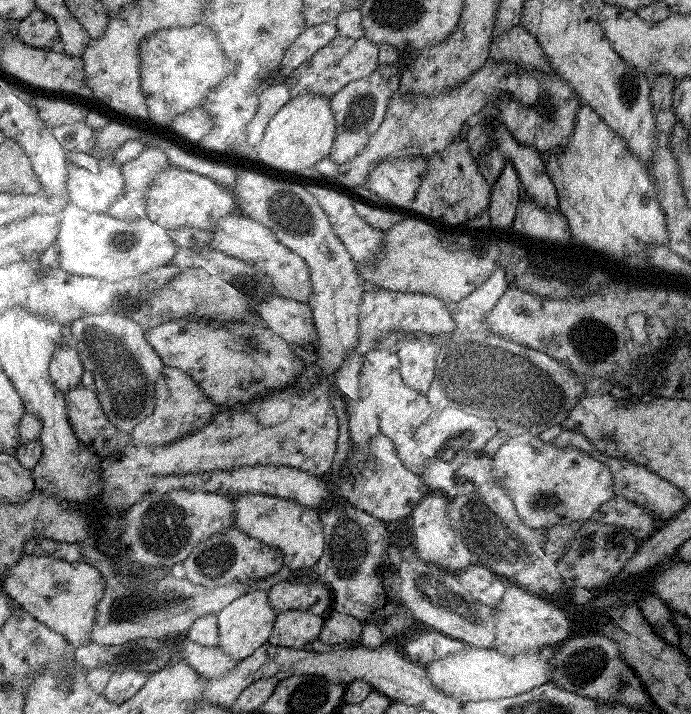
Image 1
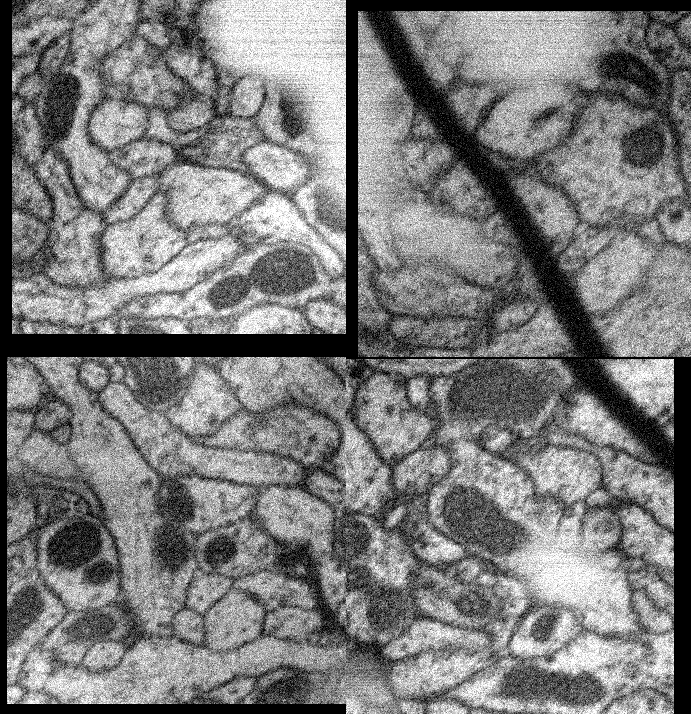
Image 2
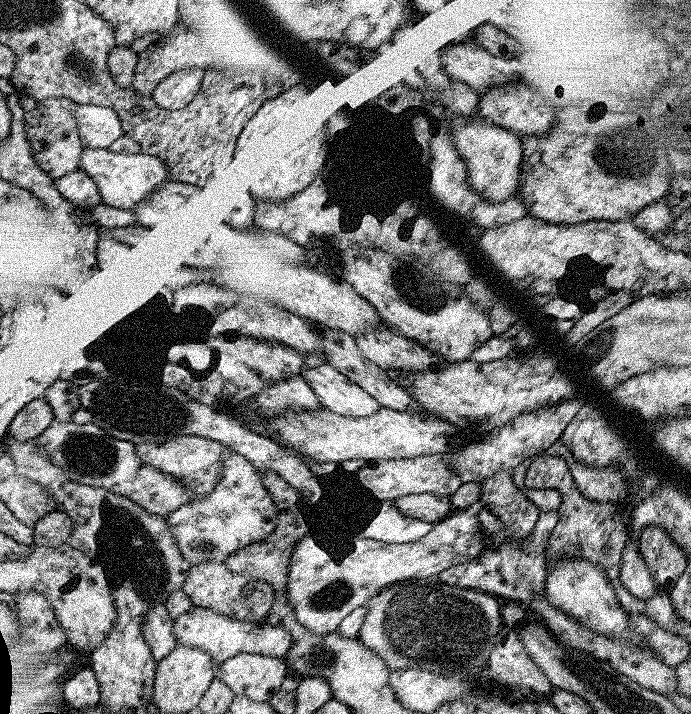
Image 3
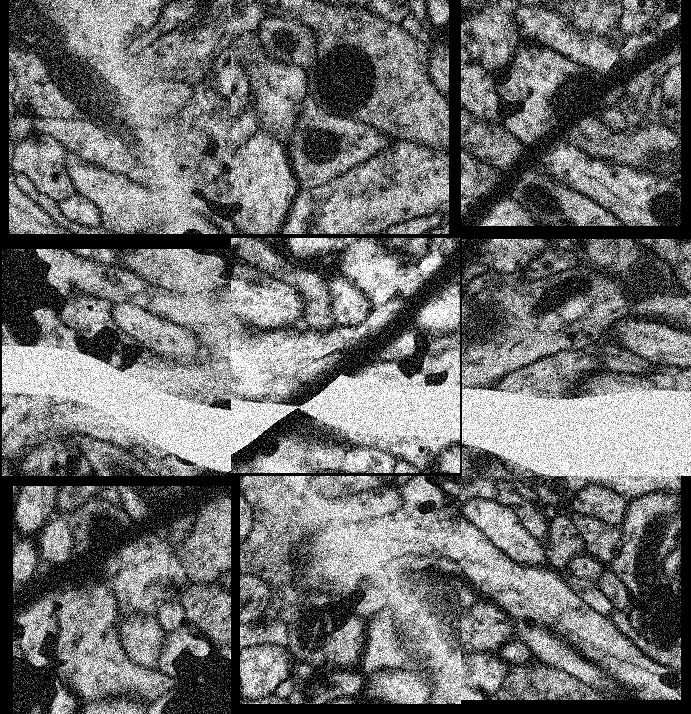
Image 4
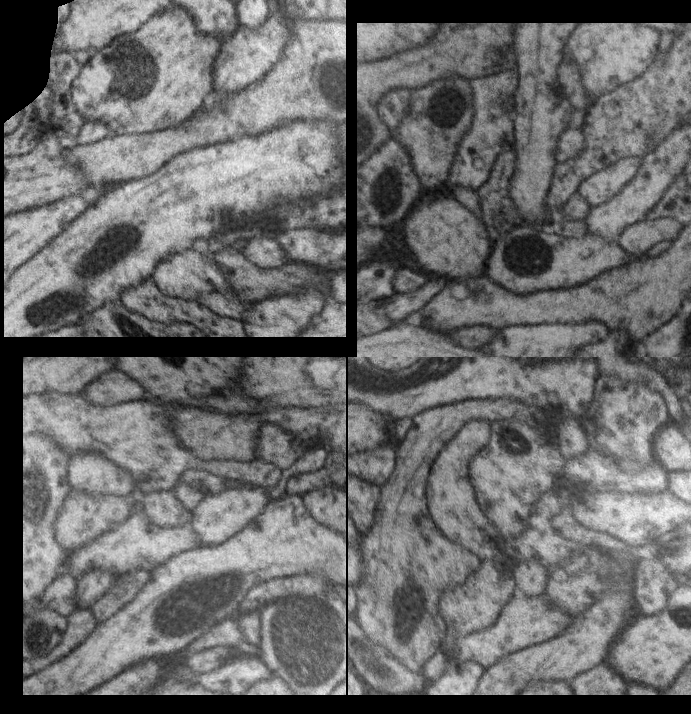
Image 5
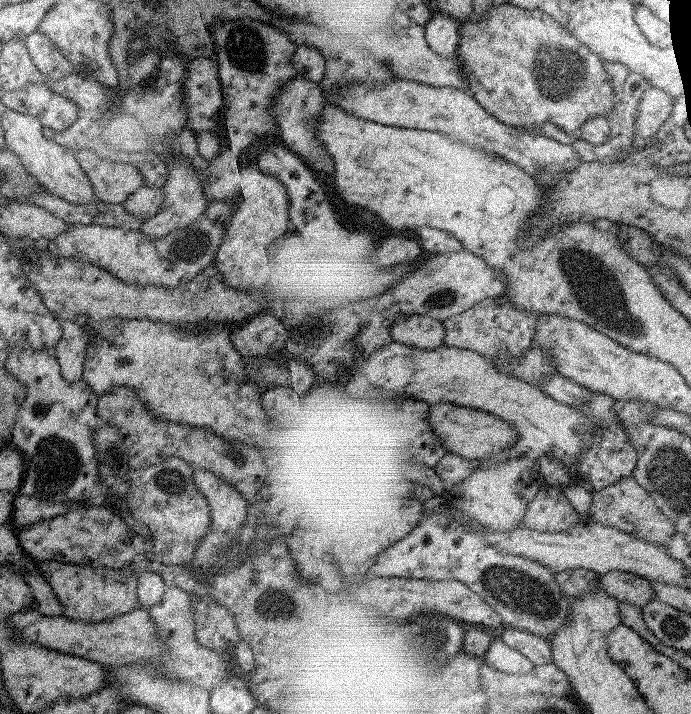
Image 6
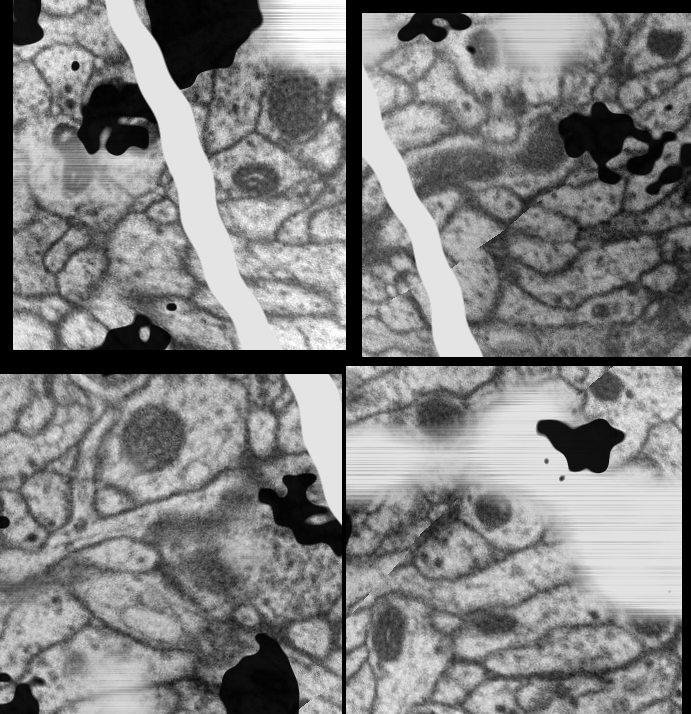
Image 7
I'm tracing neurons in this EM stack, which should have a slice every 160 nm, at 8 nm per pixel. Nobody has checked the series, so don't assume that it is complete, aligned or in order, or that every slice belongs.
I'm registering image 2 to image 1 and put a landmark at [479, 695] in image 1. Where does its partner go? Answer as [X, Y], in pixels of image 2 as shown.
[457, 674]

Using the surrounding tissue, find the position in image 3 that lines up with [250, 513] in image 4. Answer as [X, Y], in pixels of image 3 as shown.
[279, 524]

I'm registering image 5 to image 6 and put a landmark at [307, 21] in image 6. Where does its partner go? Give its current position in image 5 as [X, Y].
[394, 65]

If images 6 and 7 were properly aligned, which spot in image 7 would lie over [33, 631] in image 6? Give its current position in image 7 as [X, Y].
[316, 258]

